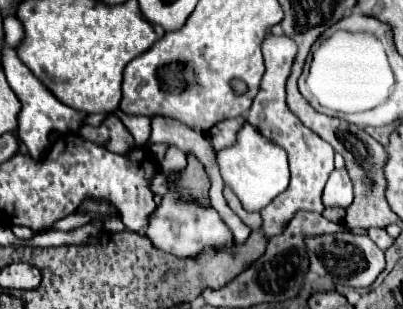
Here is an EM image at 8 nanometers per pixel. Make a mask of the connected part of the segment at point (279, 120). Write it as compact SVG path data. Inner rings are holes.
M266 35L262 41L262 55L264 55L264 65L266 65L266 73L262 77L262 85L260 91L248 111L248 121L268 139L272 139L274 143L278 143L280 147L284 147L288 151L288 161L290 161L290 185L284 193L280 193L268 207L264 207L260 213L246 213L240 205L240 201L236 199L234 193L230 193L228 187L224 187L224 197L230 205L230 209L254 231L262 231L262 219L264 219L264 233L266 235L278 235L284 229L284 223L292 219L292 215L298 209L306 209L306 211L324 211L324 203L322 203L322 189L328 181L328 175L334 171L334 149L330 147L330 143L326 143L324 139L320 139L316 133L312 133L286 105L286 93L284 93L284 85L286 79L290 75L290 67L292 61L296 57L296 43L292 39L286 37L278 37L278 35Z

